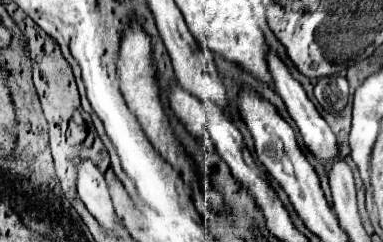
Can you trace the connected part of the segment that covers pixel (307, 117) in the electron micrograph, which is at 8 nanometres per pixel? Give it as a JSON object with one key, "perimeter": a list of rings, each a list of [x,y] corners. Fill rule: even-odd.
{"perimeter":[[[265,45],[267,51],[265,51],[265,59],[267,59],[267,69],[271,71],[271,77],[273,77],[273,83],[275,83],[275,91],[279,93],[279,97],[283,99],[289,115],[293,117],[293,121],[297,123],[301,135],[303,135],[303,141],[305,145],[315,153],[315,157],[325,165],[327,161],[331,161],[333,157],[339,155],[339,149],[337,149],[337,141],[335,141],[335,135],[331,131],[331,127],[325,123],[325,119],[319,115],[319,111],[315,109],[315,105],[309,101],[305,89],[301,87],[301,83],[291,75],[287,63],[277,55],[277,51],[269,45]]]}

